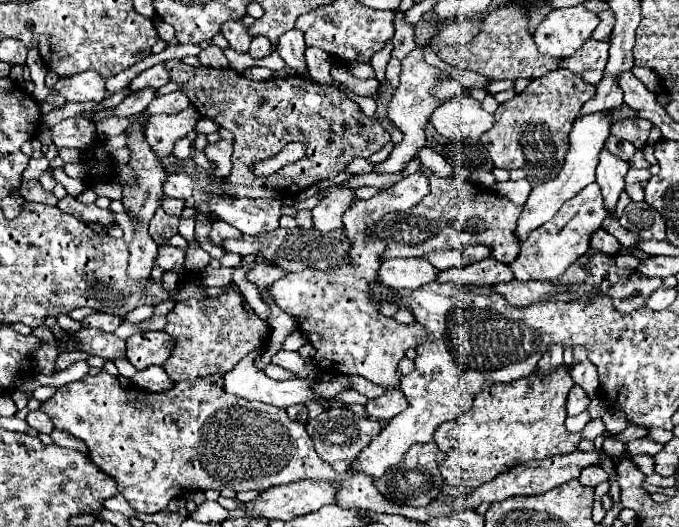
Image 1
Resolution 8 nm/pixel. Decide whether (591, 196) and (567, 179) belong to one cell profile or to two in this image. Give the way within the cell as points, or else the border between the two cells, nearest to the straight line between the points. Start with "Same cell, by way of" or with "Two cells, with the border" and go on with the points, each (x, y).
Two cells, with the border (540, 227), (547, 223), (548, 220), (551, 220), (552, 216), (555, 216), (555, 213), (559, 211), (563, 203), (575, 197), (587, 185), (596, 182)

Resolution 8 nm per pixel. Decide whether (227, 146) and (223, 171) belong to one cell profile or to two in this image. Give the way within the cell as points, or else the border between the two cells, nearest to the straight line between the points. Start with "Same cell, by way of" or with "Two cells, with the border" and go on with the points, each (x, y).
Same cell, by way of (223, 159)

